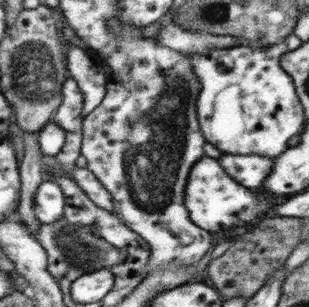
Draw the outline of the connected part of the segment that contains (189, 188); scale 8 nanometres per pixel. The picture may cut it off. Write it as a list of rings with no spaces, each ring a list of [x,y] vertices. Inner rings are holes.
[[[205,155],[198,159],[194,168],[190,169],[190,175],[186,181],[185,207],[189,212],[190,220],[211,234],[225,229],[242,231],[243,224],[261,221],[264,214],[283,201],[281,198],[265,193],[258,189],[240,186],[238,181],[228,178],[226,172],[220,170],[220,164],[216,159],[212,160]]]

